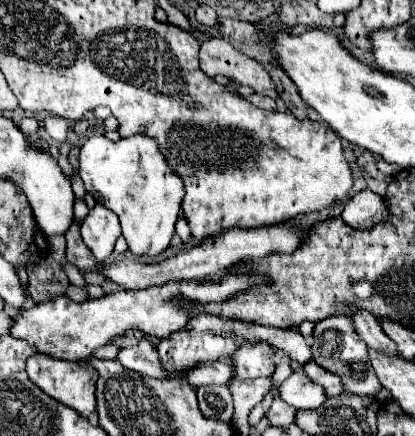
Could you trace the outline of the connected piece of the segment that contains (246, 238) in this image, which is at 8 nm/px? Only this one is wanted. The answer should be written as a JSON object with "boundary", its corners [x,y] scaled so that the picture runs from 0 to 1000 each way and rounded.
{"boundary":[[[181,500],[171,523],[161,528],[161,596],[171,606],[181,606],[200,628],[210,624],[239,624],[263,633],[277,651],[311,661],[311,665],[335,665],[335,661],[354,661],[354,656],[393,656],[402,647],[480,647],[489,638],[533,628],[537,619],[552,619],[561,610],[576,610],[595,596],[624,596],[634,587],[643,587],[658,573],[672,578],[701,578],[720,564],[725,555],[725,532],[716,523],[706,523],[692,509],[663,514],[663,518],[629,518],[629,523],[557,523],[557,528],[537,528],[523,541],[504,541],[475,560],[465,560],[455,573],[431,573],[422,587],[402,592],[398,601],[383,606],[345,606],[325,592],[311,587],[267,587],[258,596],[258,606],[229,606],[229,596],[219,596],[219,578],[214,569],[200,560],[193,537],[190,505]]]}

